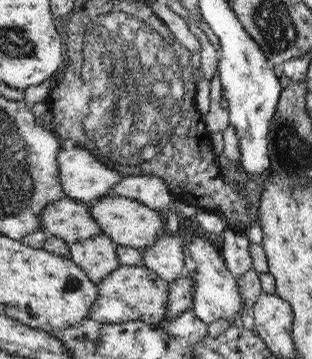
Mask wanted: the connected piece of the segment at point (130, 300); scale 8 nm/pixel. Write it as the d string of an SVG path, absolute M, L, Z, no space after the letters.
M119 266L96 283L97 296L89 306L87 318L97 323L118 324L126 321L142 321L149 325L157 325L163 319L167 306L167 286L152 270L141 266Z

